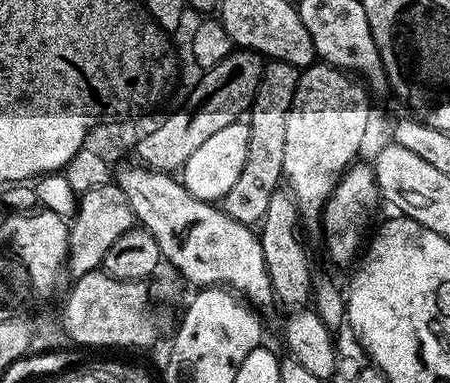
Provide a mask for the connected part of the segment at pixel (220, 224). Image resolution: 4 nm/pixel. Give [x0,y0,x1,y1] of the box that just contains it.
[115,165,274,309]

